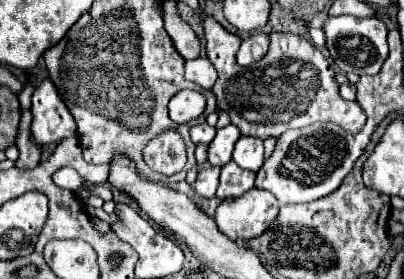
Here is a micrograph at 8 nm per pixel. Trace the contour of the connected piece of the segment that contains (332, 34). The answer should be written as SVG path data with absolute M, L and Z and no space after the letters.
M335 16L327 18L323 26L327 34L327 48L331 58L345 74L377 74L387 58L387 26L377 16L355 18L355 16Z

